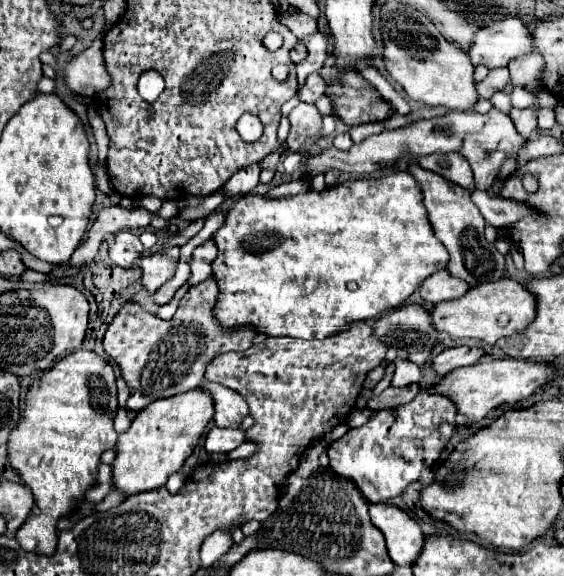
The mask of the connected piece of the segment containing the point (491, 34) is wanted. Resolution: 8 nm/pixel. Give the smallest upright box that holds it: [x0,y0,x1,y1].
[466,17,532,67]

